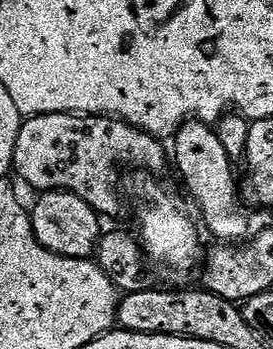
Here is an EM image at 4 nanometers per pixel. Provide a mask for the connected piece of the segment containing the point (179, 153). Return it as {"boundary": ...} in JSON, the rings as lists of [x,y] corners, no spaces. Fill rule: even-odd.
{"boundary":[[[186,121],[185,126],[172,138],[171,161],[177,164],[185,185],[205,216],[204,228],[217,243],[241,243],[250,236],[249,217],[241,210],[237,181],[233,178],[235,162],[227,155],[216,128],[203,121]],[[245,237],[245,238],[244,238]],[[242,240],[242,241],[241,241]]]}

